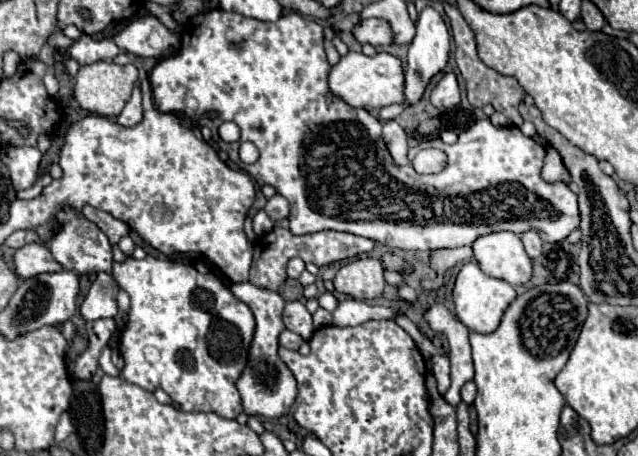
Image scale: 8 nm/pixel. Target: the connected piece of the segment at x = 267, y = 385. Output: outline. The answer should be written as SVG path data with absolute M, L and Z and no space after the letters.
M250 282L232 284L230 290L238 300L242 300L252 310L254 320L256 320L246 368L242 370L240 378L236 380L236 388L242 396L244 412L248 416L264 416L264 418L286 416L286 414L290 414L290 406L294 404L294 400L298 396L298 388L296 388L296 378L294 378L292 370L278 356L278 336L284 330L284 322L282 322L284 300L278 292L258 288Z

